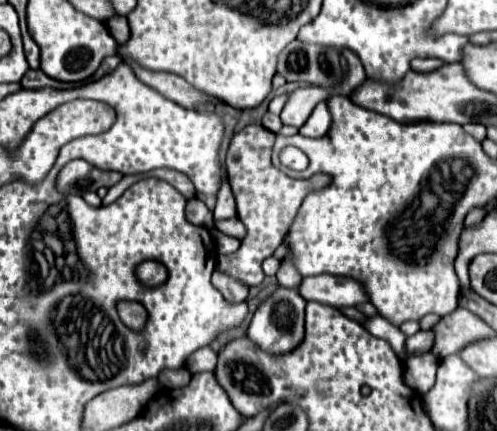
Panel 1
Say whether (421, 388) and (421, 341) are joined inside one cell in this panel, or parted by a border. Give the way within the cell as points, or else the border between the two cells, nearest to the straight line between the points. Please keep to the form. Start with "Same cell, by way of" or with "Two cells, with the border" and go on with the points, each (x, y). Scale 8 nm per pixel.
Two cells, with the border (407, 356), (431, 352)

